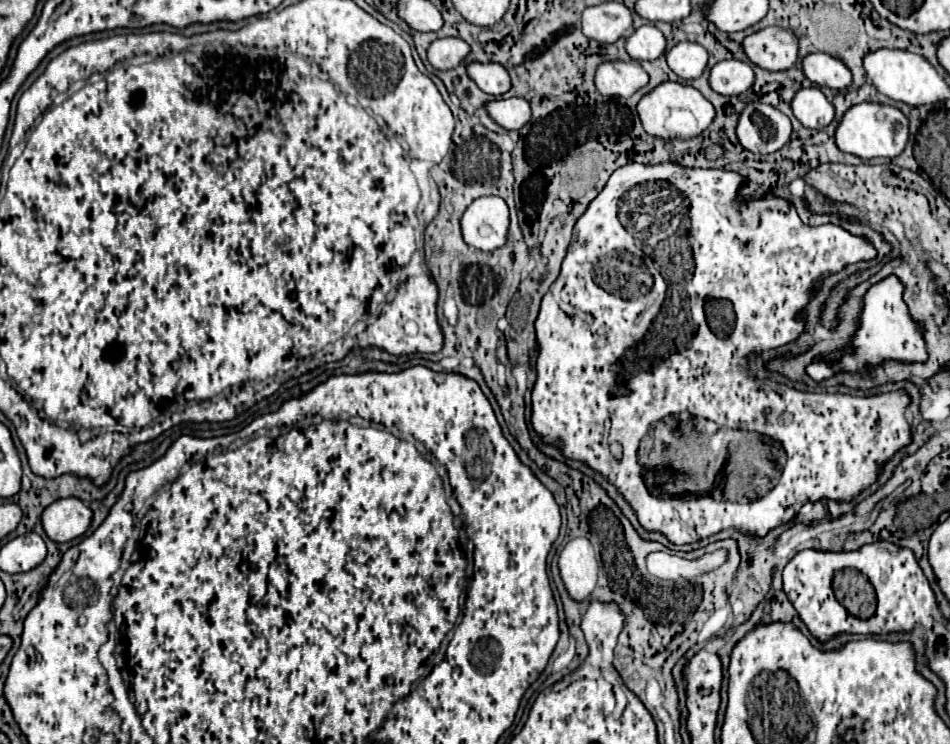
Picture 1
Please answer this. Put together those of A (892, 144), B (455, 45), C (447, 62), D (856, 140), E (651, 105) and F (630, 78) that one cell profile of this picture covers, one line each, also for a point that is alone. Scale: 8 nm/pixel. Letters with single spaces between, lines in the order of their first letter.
A D
B C
E
F

